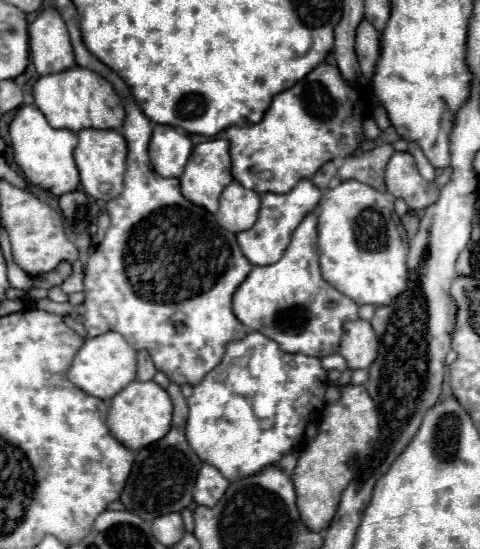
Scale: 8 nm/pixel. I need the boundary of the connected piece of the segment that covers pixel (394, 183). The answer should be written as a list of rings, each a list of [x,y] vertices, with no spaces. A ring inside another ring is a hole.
[[[394,153],[386,165],[386,189],[408,205],[408,211],[422,211],[438,201],[438,187],[420,177],[410,153]]]

